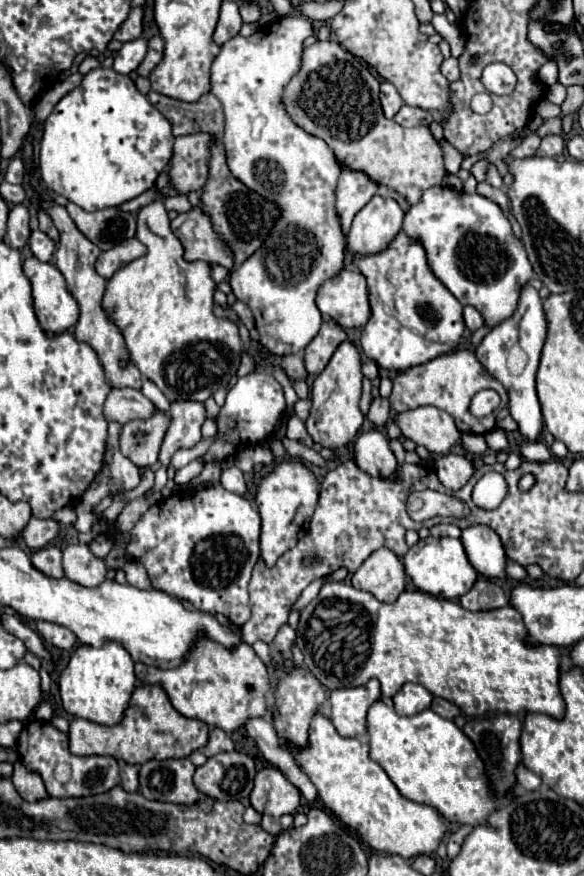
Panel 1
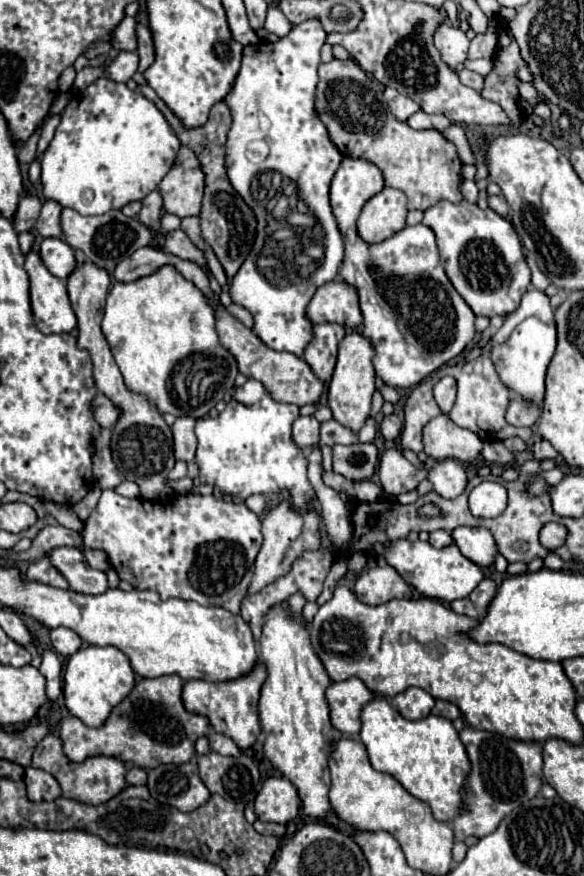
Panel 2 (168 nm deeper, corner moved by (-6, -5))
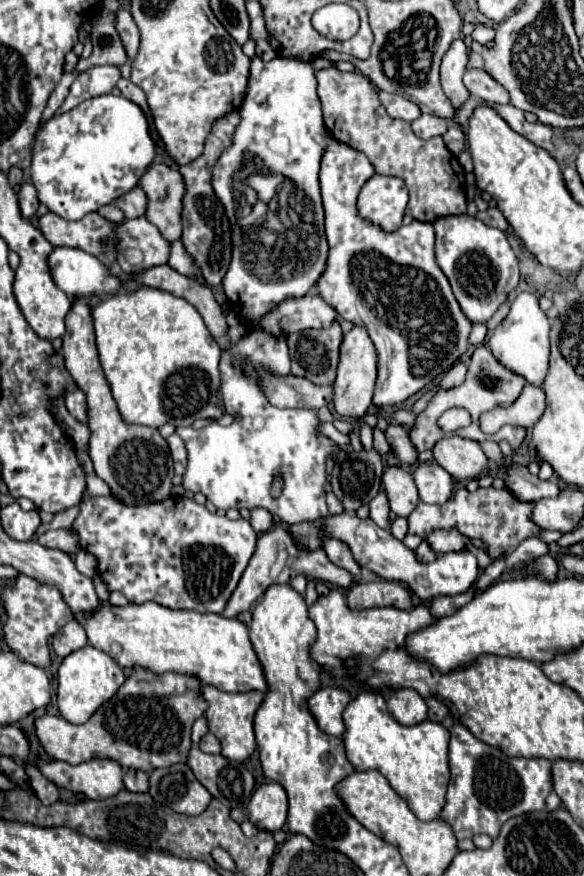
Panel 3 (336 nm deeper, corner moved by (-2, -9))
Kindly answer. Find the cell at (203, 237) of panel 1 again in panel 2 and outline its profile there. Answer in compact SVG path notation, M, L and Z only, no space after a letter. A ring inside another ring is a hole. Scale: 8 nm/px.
M181 229L167 233L167 235L165 235L165 243L163 243L161 247L157 247L157 249L163 249L165 253L177 255L177 257L187 259L187 261L195 261L195 263L201 265L201 267L207 265L203 253L189 241L189 237L187 237Z

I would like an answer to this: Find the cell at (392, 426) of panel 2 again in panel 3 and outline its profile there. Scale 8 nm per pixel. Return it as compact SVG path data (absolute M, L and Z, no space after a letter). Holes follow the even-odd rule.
M391 423L385 431L385 439L389 441L389 445L393 447L393 451L397 453L397 457L401 459L403 465L415 465L417 461L417 451L415 447L411 447L411 441L409 441L409 433L403 425L399 423Z

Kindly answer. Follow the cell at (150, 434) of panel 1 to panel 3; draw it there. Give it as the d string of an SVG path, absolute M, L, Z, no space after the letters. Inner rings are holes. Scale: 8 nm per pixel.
M85 297L73 301L65 317L65 323L67 323L67 333L63 337L63 357L65 357L65 367L71 373L73 381L87 395L87 405L89 405L87 425L91 429L89 455L95 473L111 487L113 497L117 497L125 505L147 505L167 499L171 495L173 487L171 479L175 475L173 461L169 459L169 445L155 427L133 425L123 421L99 363L91 307Z

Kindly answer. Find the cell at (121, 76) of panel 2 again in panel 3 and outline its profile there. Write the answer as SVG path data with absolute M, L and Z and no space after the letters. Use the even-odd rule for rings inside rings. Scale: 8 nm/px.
M103 65L103 67L93 67L87 73L79 75L75 83L71 85L71 93L65 99L65 103L59 107L57 115L63 115L71 111L77 103L81 103L85 97L95 97L95 95L105 95L111 93L117 81L121 79L121 71L115 65Z

